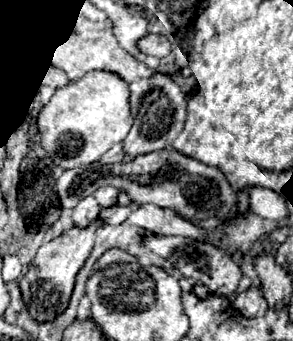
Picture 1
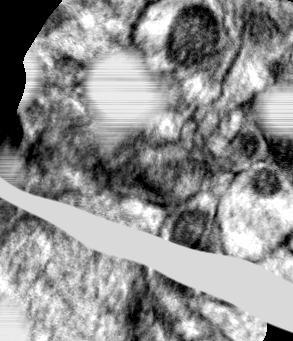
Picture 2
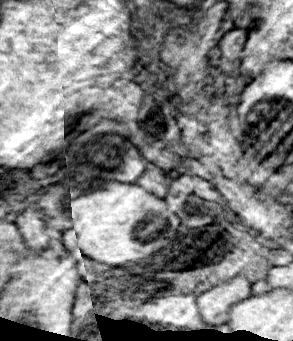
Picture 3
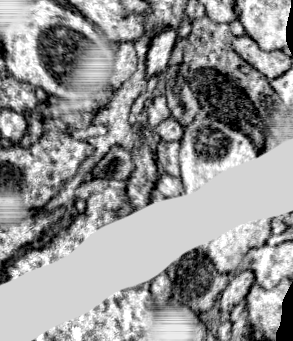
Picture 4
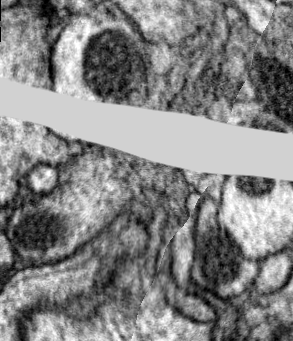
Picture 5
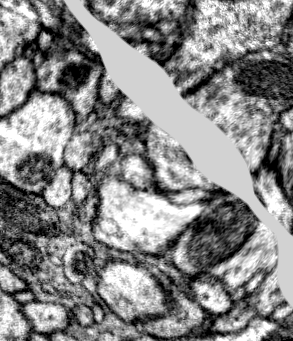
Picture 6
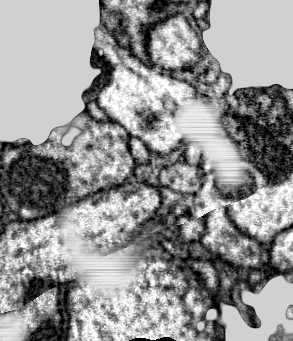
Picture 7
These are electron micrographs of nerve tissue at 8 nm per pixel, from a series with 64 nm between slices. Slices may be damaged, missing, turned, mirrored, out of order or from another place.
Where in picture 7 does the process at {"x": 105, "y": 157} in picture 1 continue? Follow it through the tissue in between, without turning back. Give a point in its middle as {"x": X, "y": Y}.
{"x": 184, "y": 178}

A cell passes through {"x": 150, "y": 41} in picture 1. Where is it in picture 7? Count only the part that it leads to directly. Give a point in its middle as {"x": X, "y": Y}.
{"x": 285, "y": 256}

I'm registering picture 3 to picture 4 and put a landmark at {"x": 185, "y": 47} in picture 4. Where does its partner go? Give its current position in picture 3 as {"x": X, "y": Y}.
{"x": 248, "y": 235}

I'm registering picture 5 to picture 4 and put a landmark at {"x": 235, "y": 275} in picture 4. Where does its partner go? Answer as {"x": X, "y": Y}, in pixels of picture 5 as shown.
{"x": 267, "y": 261}

